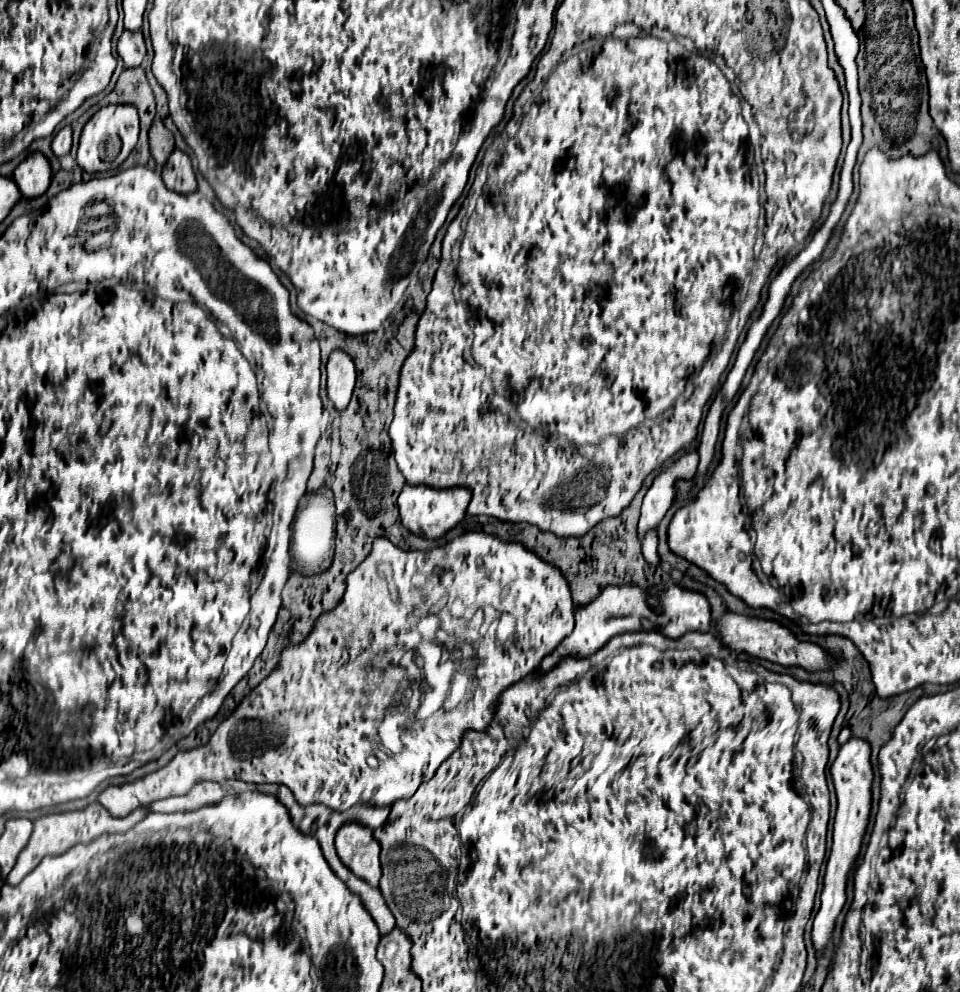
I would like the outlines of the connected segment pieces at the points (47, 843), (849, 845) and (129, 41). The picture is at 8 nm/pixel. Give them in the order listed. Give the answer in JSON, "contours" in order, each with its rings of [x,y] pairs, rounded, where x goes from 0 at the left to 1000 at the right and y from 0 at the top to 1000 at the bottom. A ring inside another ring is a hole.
{"contours":[[[[96,810],[88,817],[79,817],[79,819],[67,819],[67,821],[50,821],[50,823],[44,823],[35,829],[35,837],[31,841],[31,847],[27,851],[27,855],[21,859],[19,863],[19,869],[17,873],[13,875],[13,879],[8,881],[6,889],[8,891],[19,891],[25,887],[25,883],[29,883],[42,869],[46,863],[50,861],[65,861],[69,857],[73,857],[75,853],[79,851],[88,851],[88,849],[96,849],[100,845],[104,845],[106,841],[127,841],[127,839],[133,839],[142,829],[146,829],[154,819],[150,815],[144,815],[140,817],[138,821],[129,823],[129,825],[117,825],[113,821],[113,817],[108,817],[108,813],[104,810]]],[[[885,744],[881,750],[877,750],[873,764],[869,766],[867,774],[867,786],[871,794],[871,804],[873,804],[873,817],[869,825],[869,851],[867,859],[863,865],[863,875],[858,883],[858,897],[856,897],[856,911],[854,917],[848,925],[848,938],[846,938],[846,948],[850,958],[856,958],[858,952],[865,948],[871,923],[875,921],[879,909],[881,909],[881,885],[883,879],[890,873],[892,861],[896,859],[898,845],[904,833],[904,823],[906,823],[906,794],[908,794],[908,772],[906,772],[906,750],[896,744]]],[[[129,30],[129,34],[125,36],[125,42],[123,42],[123,56],[129,60],[129,69],[146,67],[152,56],[148,32]]]]}

